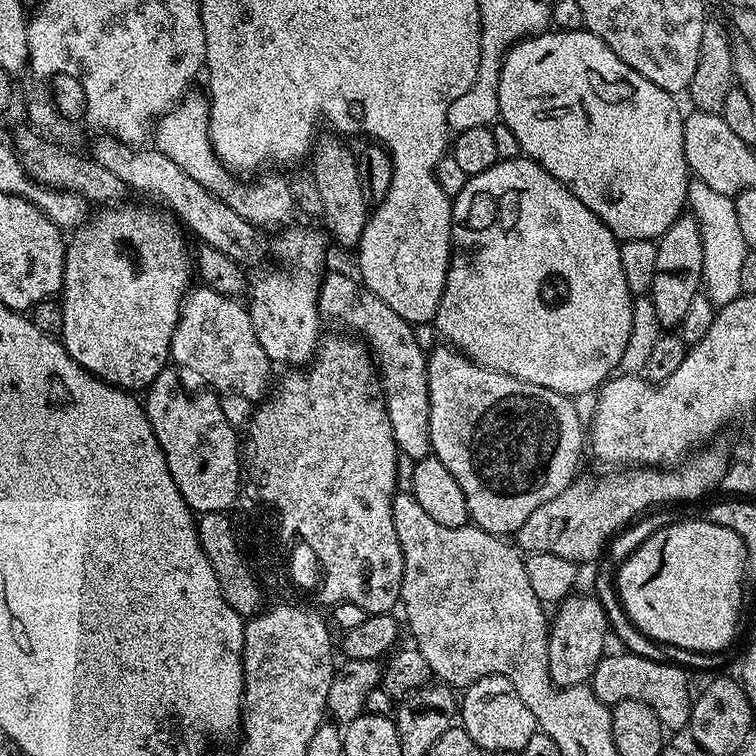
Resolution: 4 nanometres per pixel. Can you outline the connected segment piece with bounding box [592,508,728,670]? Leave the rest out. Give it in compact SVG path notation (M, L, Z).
M666 508L663 510L656 510L640 519L637 519L634 523L630 524L624 531L617 533L616 536L609 541L606 557L599 563L601 568L597 572L594 578L594 589L592 589L593 595L603 606L604 612L607 614L607 620L609 629L627 648L625 648L631 655L640 656L644 658L650 658L652 661L674 661L682 665L683 667L692 669L700 668L702 670L710 670L712 668L722 667L728 660L728 654L723 652L694 652L687 651L684 648L676 648L672 645L662 645L652 640L651 637L645 635L636 624L627 616L627 612L624 609L623 604L620 601L618 590L615 586L615 572L619 569L619 565L624 563L624 560L632 556L634 550L646 542L647 538L650 538L660 528L672 523L676 523L681 519L681 512L676 511L676 508Z

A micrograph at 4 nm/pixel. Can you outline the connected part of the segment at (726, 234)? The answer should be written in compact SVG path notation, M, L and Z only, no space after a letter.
M689 179L687 207L696 219L702 240L702 292L704 296L708 295L716 306L734 302L742 295L742 262L746 262L746 254L749 251L738 226L735 205L733 197L718 194L718 190L706 186L706 182Z

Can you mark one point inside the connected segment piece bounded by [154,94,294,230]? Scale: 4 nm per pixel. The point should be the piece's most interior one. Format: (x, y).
(185, 139)

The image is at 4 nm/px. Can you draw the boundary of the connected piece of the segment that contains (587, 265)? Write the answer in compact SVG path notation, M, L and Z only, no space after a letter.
M527 158L499 159L494 166L490 166L490 170L482 170L482 174L470 176L452 200L452 258L448 261L446 286L438 302L434 327L449 340L445 341L455 351L468 356L483 368L513 376L534 386L542 386L546 390L554 390L569 398L596 392L619 369L626 342L630 342L630 326L634 322L634 297L626 286L626 274L622 274L620 246L621 241L617 240L614 233L589 208L582 206L582 202L578 202L578 198L574 198L574 194L570 194L562 182L542 170L542 166Z

